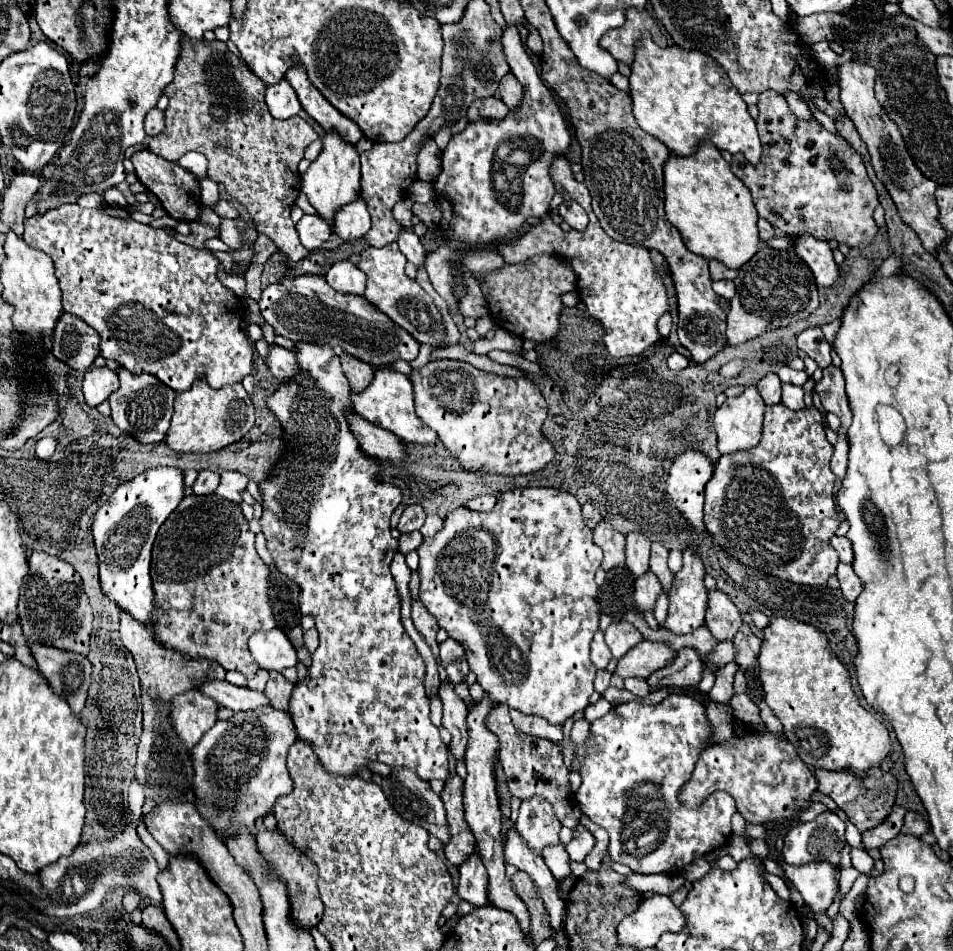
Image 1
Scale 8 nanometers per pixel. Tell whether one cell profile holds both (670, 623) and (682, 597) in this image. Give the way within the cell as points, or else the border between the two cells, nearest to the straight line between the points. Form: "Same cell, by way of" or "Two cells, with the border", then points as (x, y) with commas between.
Same cell, by way of (677, 618)

